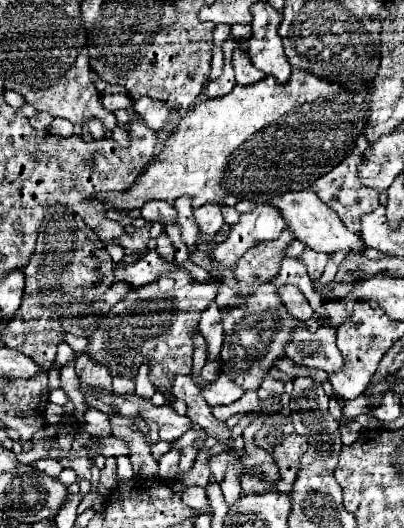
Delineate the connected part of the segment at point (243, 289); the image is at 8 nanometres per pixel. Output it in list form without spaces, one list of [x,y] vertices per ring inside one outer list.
[[[284,228],[276,240],[256,244],[234,266],[234,278],[238,284],[238,296],[252,296],[262,284],[272,282],[278,276],[280,262],[286,248],[296,240],[290,228]]]

